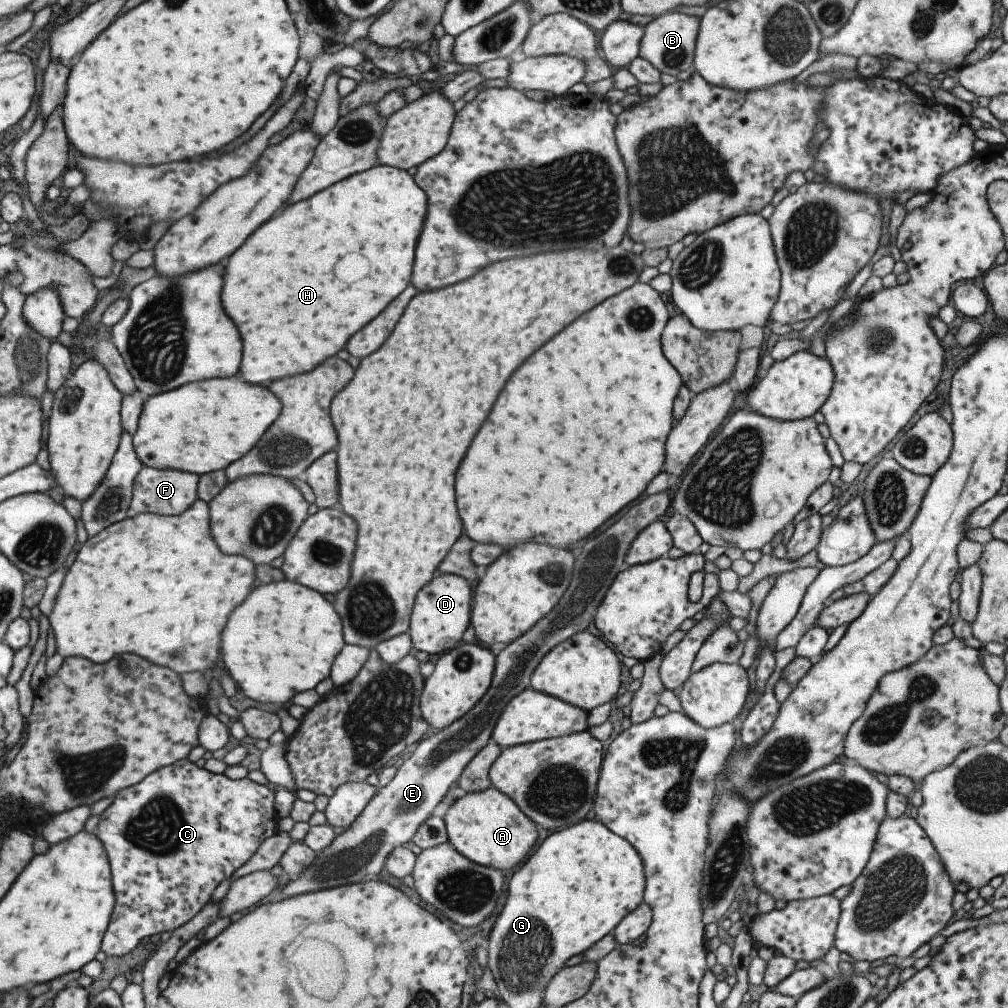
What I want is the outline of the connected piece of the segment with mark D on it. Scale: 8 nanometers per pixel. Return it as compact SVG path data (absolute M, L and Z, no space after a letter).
M443 573L433 577L424 584L415 595L410 623L406 633L410 636L413 650L427 652L427 654L441 654L451 650L461 641L461 635L470 624L470 608L472 605L472 585L456 574Z

